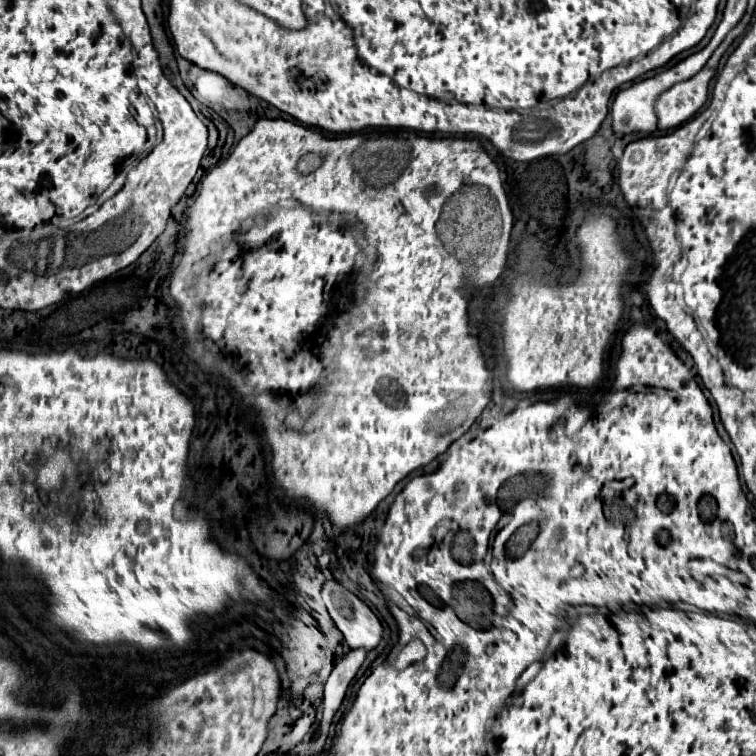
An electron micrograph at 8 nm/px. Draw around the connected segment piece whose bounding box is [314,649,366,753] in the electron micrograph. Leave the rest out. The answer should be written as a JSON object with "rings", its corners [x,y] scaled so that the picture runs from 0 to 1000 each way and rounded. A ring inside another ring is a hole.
{"rings":[[[466,858],[442,880],[442,885],[429,906],[429,948],[426,948],[426,959],[423,959],[423,975],[415,983],[418,996],[429,988],[429,980],[434,975],[434,962],[437,962],[444,940],[450,938],[458,911],[460,911],[463,901],[468,898],[468,893],[474,890],[481,869],[484,869],[484,861]]]}

